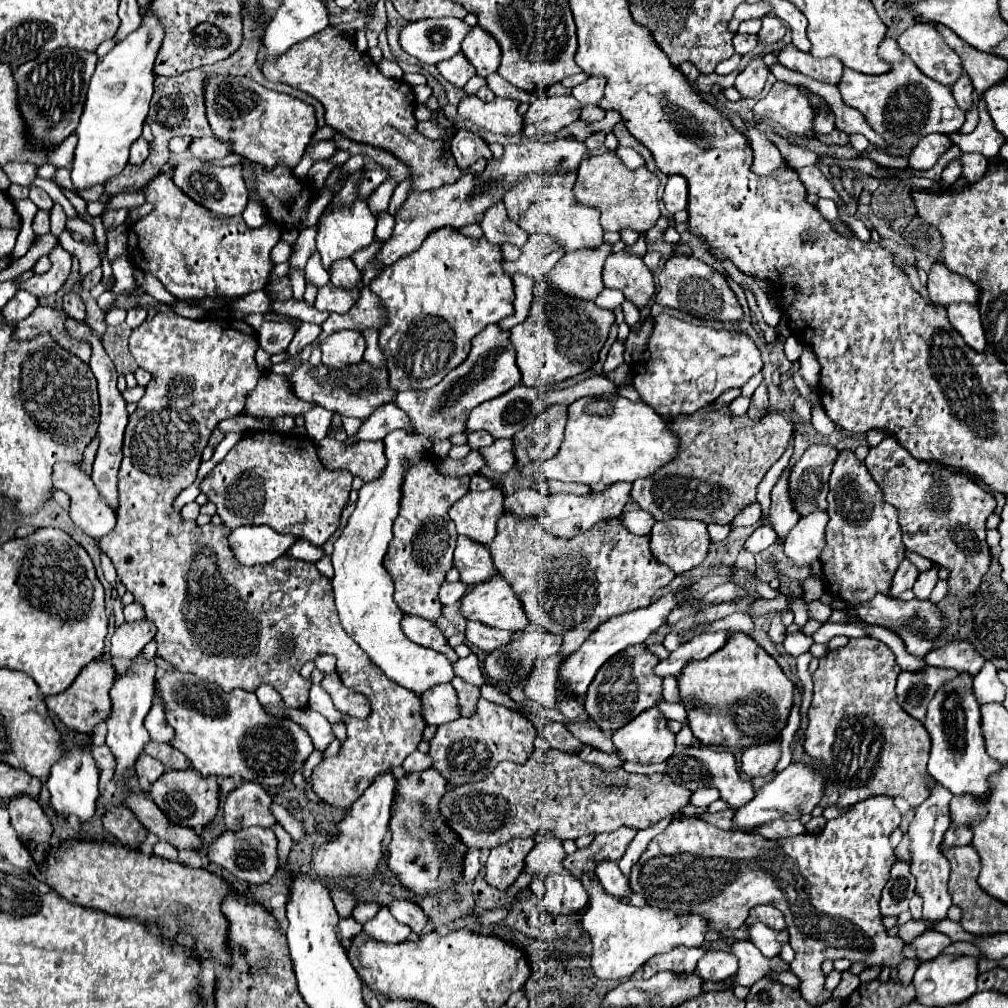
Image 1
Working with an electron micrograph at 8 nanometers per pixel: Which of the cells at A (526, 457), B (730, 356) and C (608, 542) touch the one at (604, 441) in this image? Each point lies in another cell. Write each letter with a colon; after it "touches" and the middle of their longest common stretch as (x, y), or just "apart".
A: touches (562, 437)
B: touches (654, 409)
C: apart

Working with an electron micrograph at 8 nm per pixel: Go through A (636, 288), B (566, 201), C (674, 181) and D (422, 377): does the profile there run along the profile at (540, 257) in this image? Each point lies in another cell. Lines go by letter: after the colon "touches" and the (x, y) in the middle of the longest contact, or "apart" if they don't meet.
A: apart
B: touches (551, 240)
C: apart
D: touches (503, 269)

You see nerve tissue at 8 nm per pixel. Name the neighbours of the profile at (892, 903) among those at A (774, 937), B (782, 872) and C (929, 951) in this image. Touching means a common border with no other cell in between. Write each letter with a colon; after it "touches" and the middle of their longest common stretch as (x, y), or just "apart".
A: apart
B: touches (883, 886)
C: apart

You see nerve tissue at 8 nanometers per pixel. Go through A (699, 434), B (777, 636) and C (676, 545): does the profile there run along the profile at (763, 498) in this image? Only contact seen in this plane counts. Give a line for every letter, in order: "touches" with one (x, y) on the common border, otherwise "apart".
A: touches (773, 464)
B: apart
C: apart

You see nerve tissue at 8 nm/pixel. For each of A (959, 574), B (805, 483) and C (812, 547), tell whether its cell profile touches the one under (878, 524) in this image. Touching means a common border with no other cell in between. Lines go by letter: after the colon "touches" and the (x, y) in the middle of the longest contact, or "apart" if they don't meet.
A: touches (887, 502)
B: touches (828, 480)
C: touches (825, 535)

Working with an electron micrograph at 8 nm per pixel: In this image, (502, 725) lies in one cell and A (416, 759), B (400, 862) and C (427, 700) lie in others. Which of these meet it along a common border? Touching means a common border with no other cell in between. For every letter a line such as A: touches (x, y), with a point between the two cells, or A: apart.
A: touches (430, 760)
B: touches (441, 775)
C: touches (450, 721)

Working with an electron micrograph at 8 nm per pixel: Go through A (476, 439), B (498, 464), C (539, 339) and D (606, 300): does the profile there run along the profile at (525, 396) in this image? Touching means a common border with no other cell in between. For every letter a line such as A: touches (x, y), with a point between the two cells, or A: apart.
A: touches (484, 430)
B: touches (503, 438)
C: touches (529, 386)
D: apart

